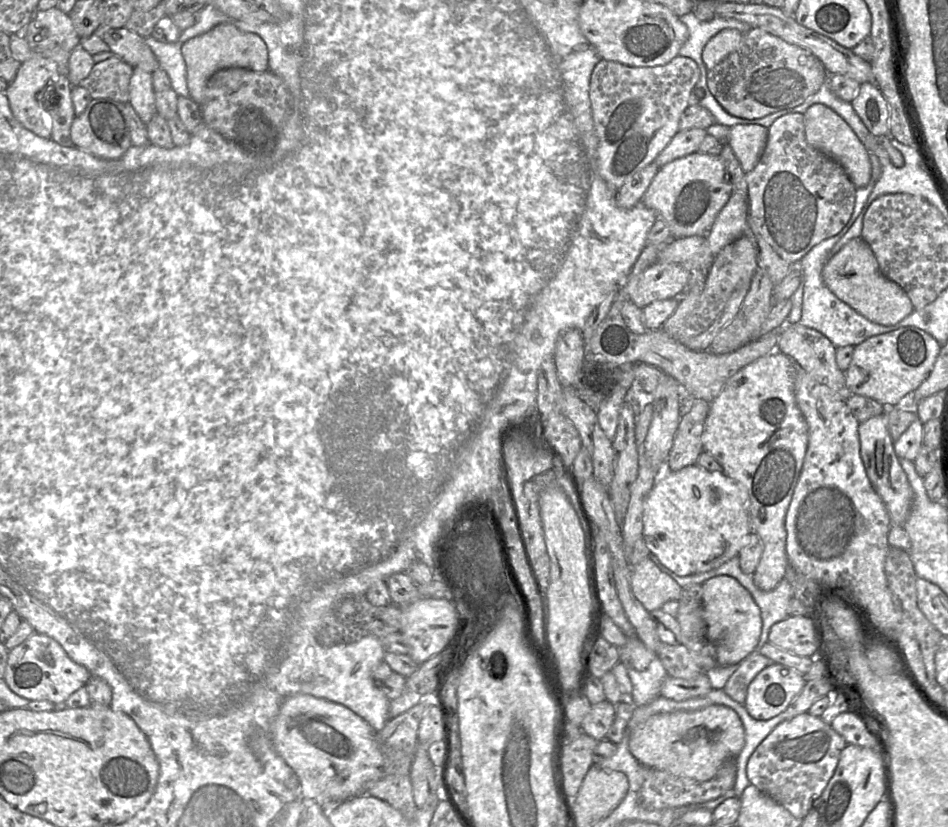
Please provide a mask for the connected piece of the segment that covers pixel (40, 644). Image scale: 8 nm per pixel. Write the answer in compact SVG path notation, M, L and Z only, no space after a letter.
M33 632L23 643L8 652L4 681L11 691L29 701L47 700L57 704L65 702L72 693L84 687L90 677L89 671L74 662L58 642L46 635Z

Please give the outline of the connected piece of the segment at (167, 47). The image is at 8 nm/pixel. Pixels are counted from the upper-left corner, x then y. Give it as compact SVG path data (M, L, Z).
M152 35L144 40L159 61L160 67L168 74L171 88L179 96L189 96L186 63L181 50L182 42L178 39L173 43L163 43L154 39Z

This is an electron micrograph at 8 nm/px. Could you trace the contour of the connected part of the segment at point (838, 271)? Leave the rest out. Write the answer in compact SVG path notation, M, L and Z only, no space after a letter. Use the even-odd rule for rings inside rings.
M861 237L850 240L828 258L822 270L822 279L838 299L875 324L895 325L914 310L906 292L882 275L871 247Z

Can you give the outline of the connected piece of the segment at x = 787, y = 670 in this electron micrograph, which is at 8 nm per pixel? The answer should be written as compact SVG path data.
M772 663L750 683L744 707L755 720L767 721L783 713L805 683L804 676L793 668Z

